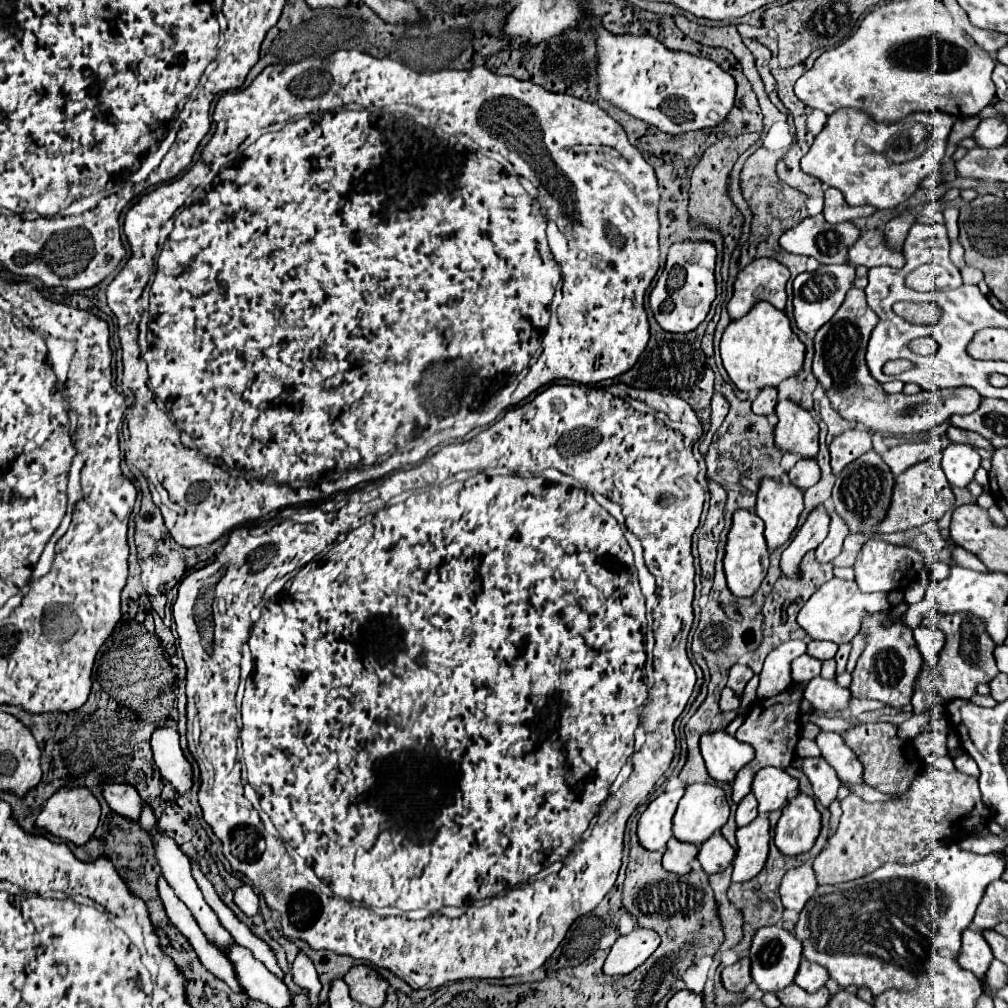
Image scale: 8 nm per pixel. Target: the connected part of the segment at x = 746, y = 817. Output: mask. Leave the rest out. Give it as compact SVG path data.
M748 793L748 795L738 803L738 811L736 811L736 823L738 823L738 827L748 825L748 823L758 815L756 807L758 807L758 803L756 803L754 793Z

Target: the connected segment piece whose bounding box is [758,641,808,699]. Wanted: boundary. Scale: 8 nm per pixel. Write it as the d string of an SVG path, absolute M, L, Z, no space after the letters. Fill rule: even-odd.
M786 641L768 653L764 659L764 669L760 673L758 699L772 697L792 683L790 665L796 657L806 653L806 643L808 641Z

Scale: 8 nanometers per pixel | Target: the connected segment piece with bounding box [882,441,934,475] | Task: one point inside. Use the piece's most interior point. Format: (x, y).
(899, 458)

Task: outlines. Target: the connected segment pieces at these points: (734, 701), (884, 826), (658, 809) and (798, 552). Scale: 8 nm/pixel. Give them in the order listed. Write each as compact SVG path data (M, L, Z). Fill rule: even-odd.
M724 687L722 695L720 695L720 709L722 711L738 711L738 707L740 707L738 695L730 687Z
M926 767L908 793L890 803L866 803L856 795L840 801L842 817L828 847L814 857L818 883L842 883L860 879L886 863L916 863L932 853L936 845L956 843L968 837L976 825L988 823L990 809L982 803L978 779L960 771L944 773Z
M684 789L664 791L658 795L638 821L638 837L648 851L662 851L672 837L672 817Z
M824 505L814 507L814 511L810 511L808 519L804 521L804 525L800 527L798 535L794 537L794 541L788 545L788 549L784 549L782 553L782 561L780 561L780 569L784 575L792 577L798 573L798 563L804 557L806 551L814 549L820 541L826 539L828 533L828 525L830 525L830 515L826 511Z

